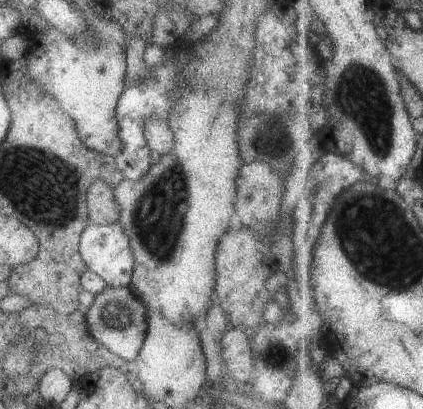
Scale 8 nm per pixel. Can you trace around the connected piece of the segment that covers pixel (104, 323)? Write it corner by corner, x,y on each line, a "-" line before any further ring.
106,286
100,293
93,294
93,302
84,310
86,327
92,339
110,353
118,355
123,360
133,364
134,357
138,355
144,337
146,337
146,306
132,290
131,287

